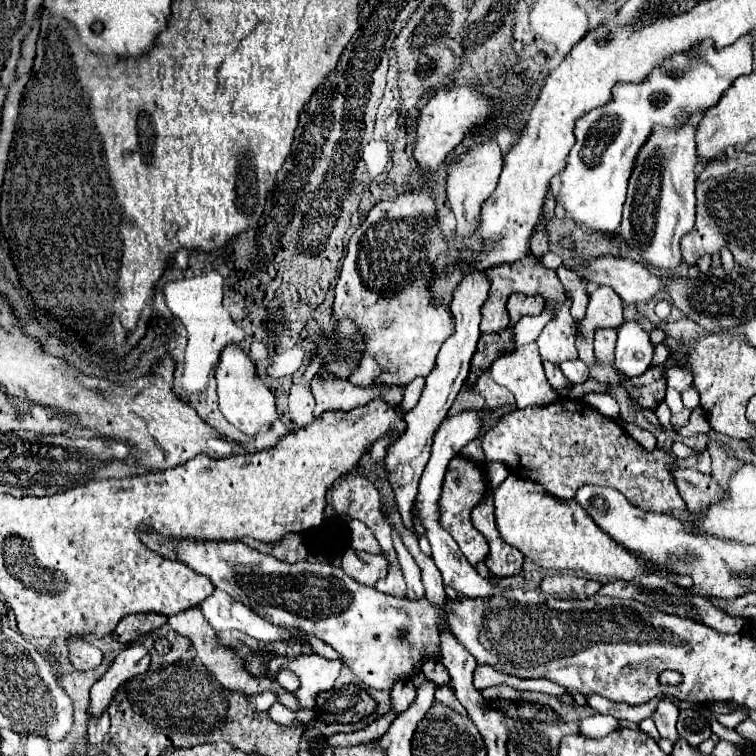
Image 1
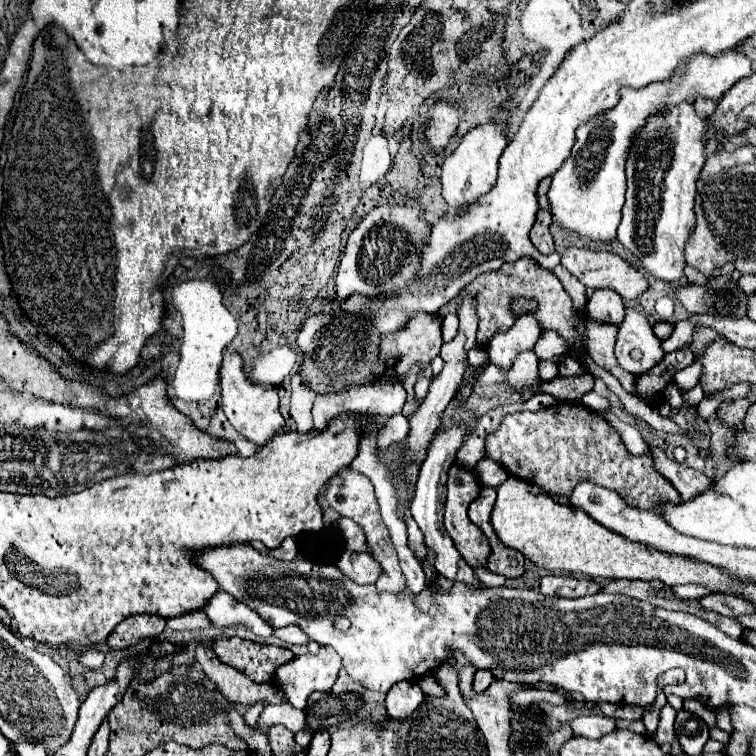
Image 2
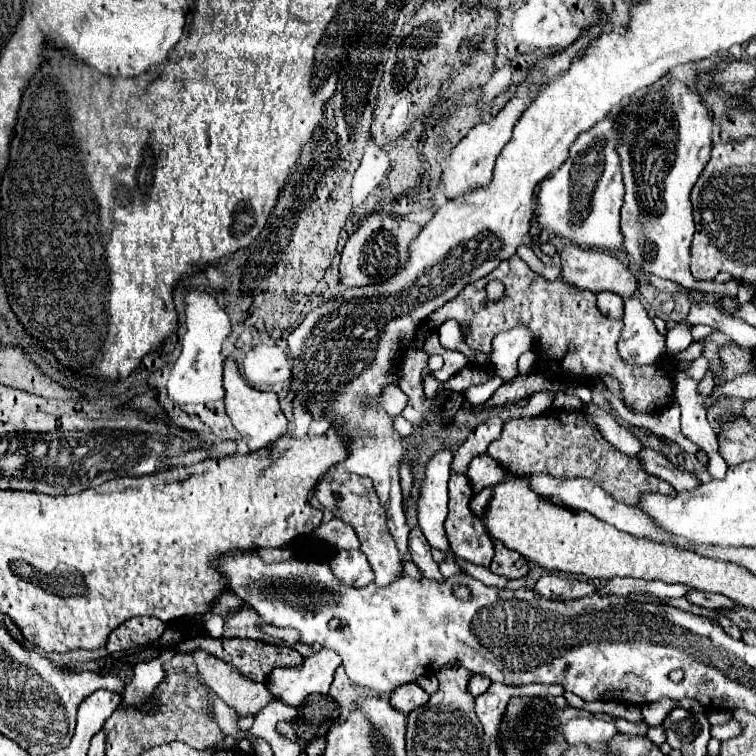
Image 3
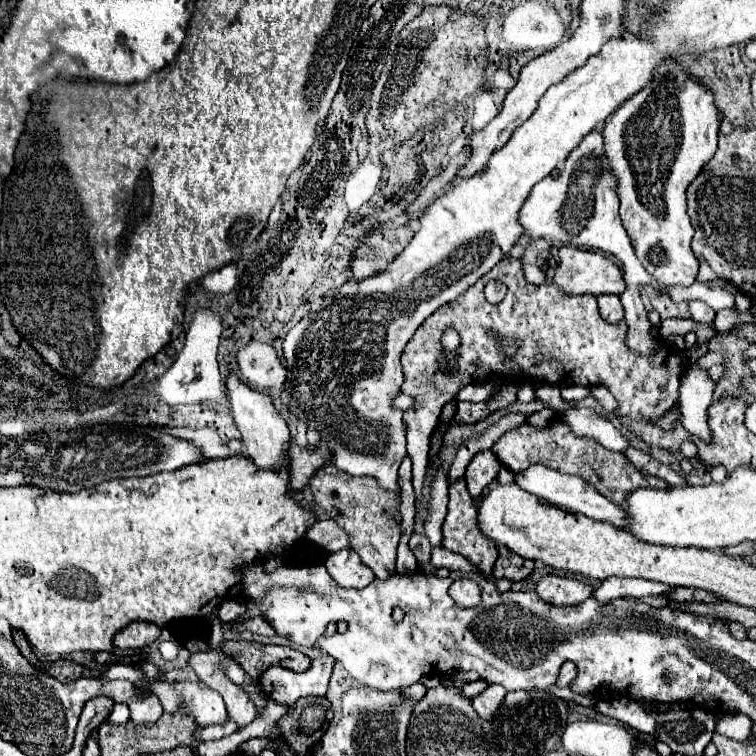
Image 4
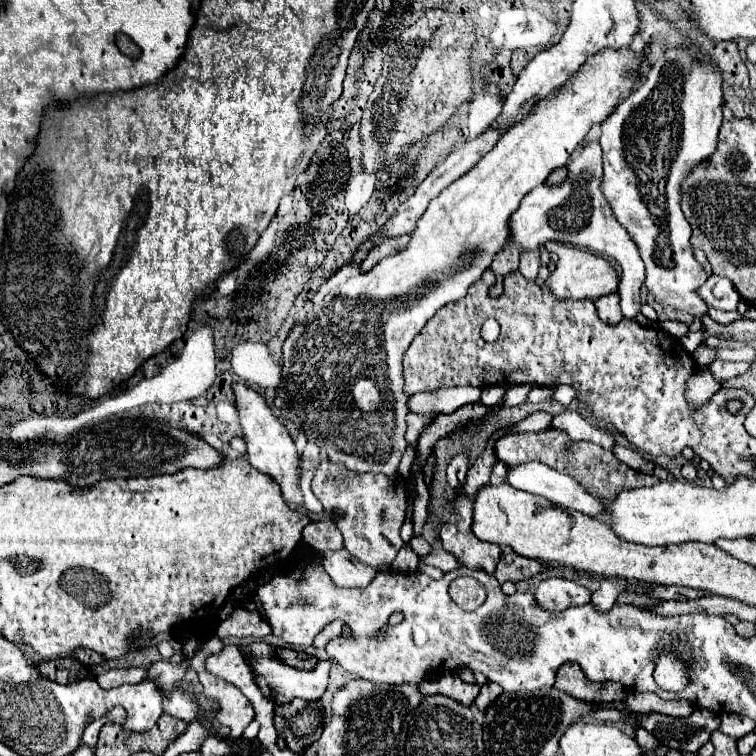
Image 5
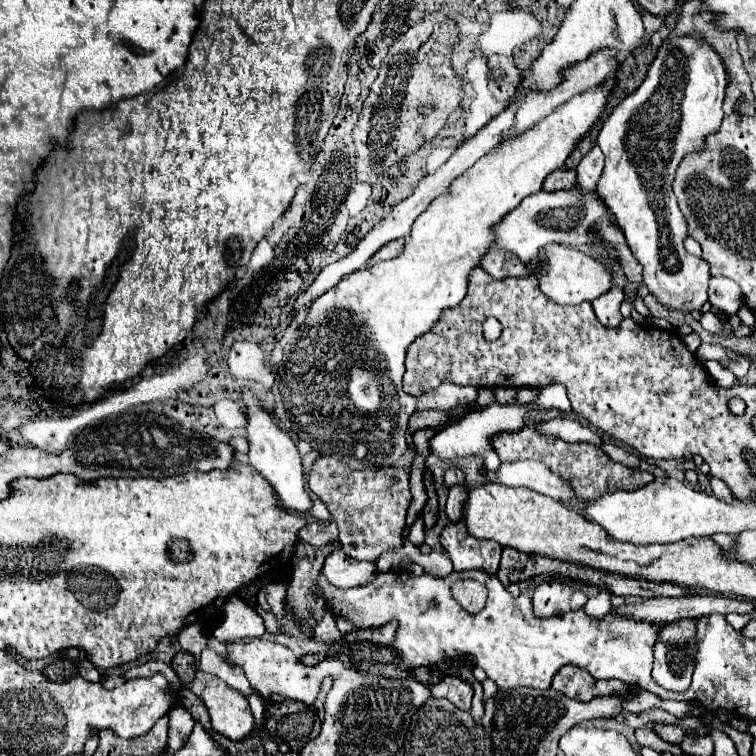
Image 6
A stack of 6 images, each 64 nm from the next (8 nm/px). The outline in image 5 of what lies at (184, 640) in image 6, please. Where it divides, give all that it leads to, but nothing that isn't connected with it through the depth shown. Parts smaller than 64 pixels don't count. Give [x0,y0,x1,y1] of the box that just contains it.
[190,644,254,738]

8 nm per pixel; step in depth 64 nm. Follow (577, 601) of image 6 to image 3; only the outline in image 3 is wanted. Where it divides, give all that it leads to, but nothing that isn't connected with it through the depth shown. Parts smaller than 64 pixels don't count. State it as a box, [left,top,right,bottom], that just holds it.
[536,574,596,600]

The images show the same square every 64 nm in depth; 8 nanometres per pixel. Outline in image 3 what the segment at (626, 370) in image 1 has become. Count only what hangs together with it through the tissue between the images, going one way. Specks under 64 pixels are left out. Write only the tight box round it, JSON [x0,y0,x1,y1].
[618,296,666,366]

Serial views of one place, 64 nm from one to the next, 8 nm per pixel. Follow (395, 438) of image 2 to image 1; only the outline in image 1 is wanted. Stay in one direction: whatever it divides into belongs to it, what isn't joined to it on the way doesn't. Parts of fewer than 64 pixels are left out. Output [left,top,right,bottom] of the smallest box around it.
[334,184,454,462]

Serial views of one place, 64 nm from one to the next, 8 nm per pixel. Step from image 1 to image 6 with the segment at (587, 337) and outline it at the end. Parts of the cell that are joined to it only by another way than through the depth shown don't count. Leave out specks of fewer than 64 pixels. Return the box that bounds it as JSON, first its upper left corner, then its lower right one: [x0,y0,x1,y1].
[592,286,624,328]

